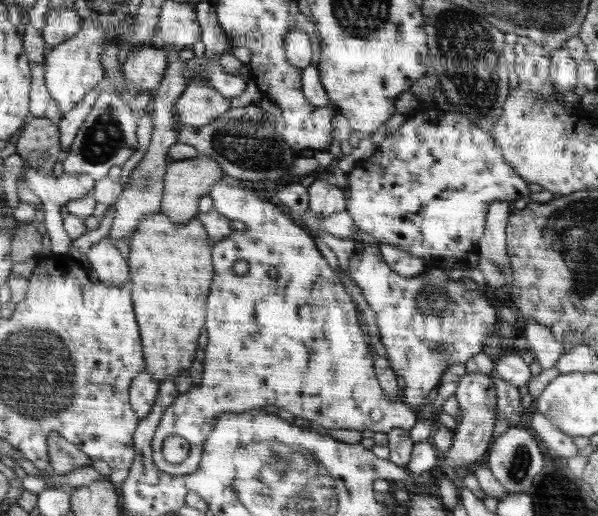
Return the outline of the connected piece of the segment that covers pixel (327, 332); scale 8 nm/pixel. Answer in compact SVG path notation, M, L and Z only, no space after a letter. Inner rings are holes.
M221 179L216 185L213 185L212 189L209 190L209 197L213 201L213 208L215 211L225 215L230 220L241 221L245 224L243 232L233 232L228 235L222 241L217 242L217 247L213 247L213 262L217 263L217 279L213 279L213 295L209 295L209 323L205 323L205 330L208 334L208 341L204 346L204 361L203 377L201 377L201 385L192 387L192 389L185 394L180 394L175 400L172 406L169 406L165 410L164 417L161 418L160 425L157 426L156 435L152 441L152 455L156 466L161 471L168 472L173 476L177 475L189 475L194 471L197 471L197 467L200 466L200 459L204 456L204 446L207 445L207 439L212 434L213 427L215 427L216 420L220 415L228 413L243 413L243 411L261 410L262 407L277 407L277 409L285 409L293 415L308 419L309 421L315 421L319 423L321 427L327 429L357 429L363 431L365 429L371 429L374 432L386 432L389 433L393 429L402 429L408 432L413 426L416 425L417 413L411 410L409 406L406 406L401 401L389 400L384 395L382 387L379 387L380 383L377 383L375 372L373 371L373 361L369 357L369 351L367 351L367 345L363 341L363 333L359 329L359 321L357 321L357 309L356 304L353 303L351 295L347 295L345 287L341 285L339 277L329 265L327 261L323 259L323 255L313 239L307 235L305 229L301 229L299 225L295 225L293 219L289 219L279 207L275 207L273 203L267 203L267 201L261 201L259 197L255 195L253 189L248 186L245 188L234 187L228 185ZM235 261L247 261L249 264L249 271L245 275L236 275L232 268ZM269 270L276 270L279 276L276 279L271 278L268 275ZM373 411L379 411L381 413L381 419L373 419L371 415L375 415ZM171 435L179 435L189 442L189 455L187 459L183 459L181 463L169 463L165 461L163 457L163 442L165 438Z

